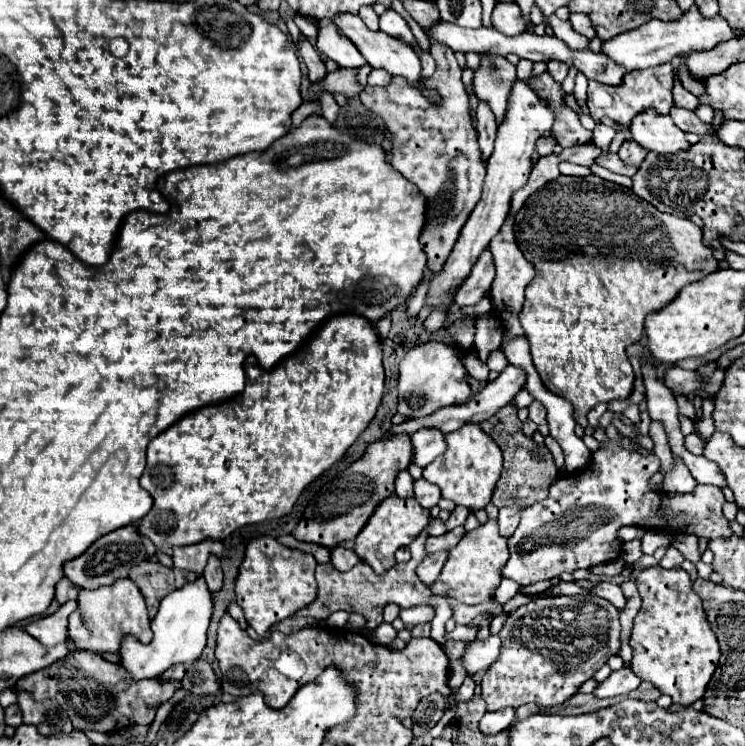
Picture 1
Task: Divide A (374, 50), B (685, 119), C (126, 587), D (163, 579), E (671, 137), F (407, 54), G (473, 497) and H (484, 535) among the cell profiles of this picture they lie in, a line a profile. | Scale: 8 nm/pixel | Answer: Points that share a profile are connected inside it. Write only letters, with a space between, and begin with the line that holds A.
A F
B
C
D
E
G
H

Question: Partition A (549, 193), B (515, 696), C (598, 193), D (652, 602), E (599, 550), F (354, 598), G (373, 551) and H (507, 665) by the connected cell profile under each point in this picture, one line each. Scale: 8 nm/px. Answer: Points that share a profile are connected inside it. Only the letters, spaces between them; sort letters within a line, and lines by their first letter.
A C
B H
D
E
F
G

